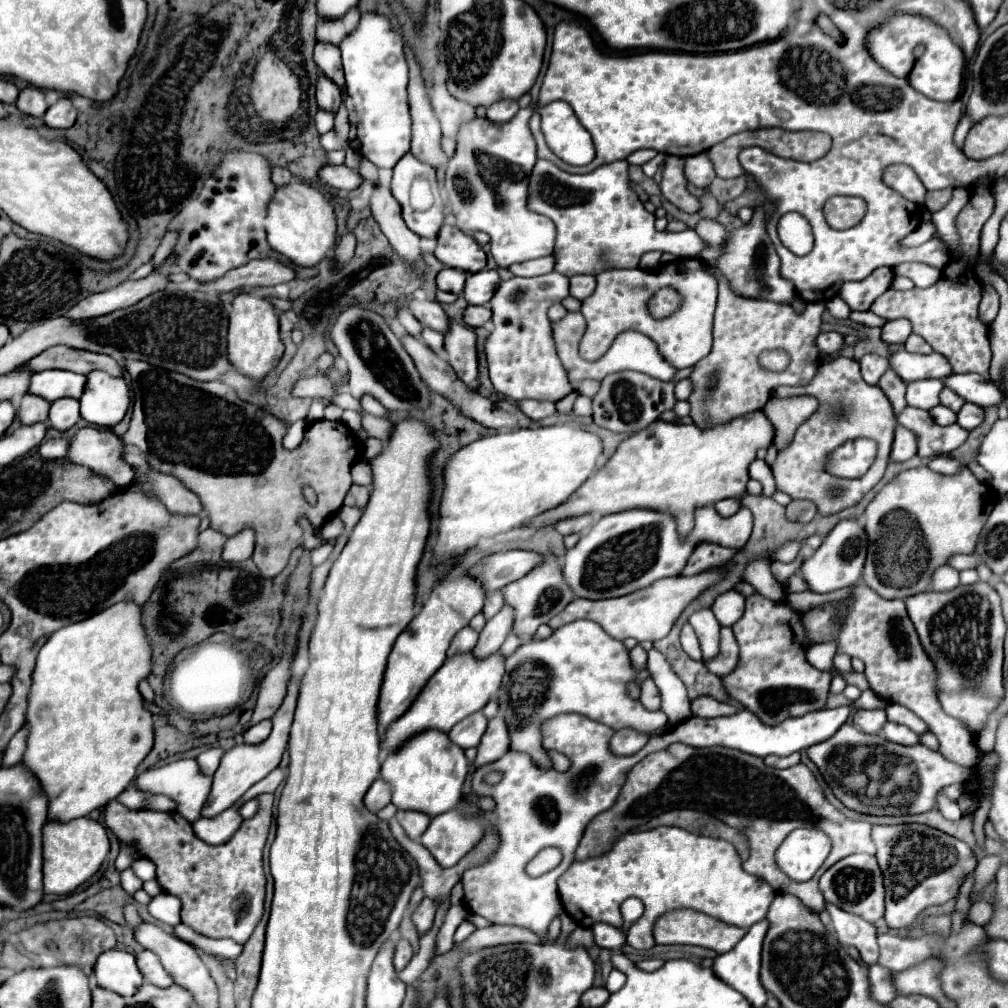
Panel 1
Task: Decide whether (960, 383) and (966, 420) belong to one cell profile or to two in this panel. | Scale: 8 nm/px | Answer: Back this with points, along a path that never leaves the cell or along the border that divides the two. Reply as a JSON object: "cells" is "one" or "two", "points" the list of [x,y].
{"cells":"two","points":[[965,402],[971,402],[972,404],[976,404],[976,406],[980,406],[980,408],[985,409]]}

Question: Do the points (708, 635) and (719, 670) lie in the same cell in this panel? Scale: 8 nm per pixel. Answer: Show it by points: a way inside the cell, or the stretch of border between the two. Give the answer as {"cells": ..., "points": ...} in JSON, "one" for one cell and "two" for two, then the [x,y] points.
{"cells":"two","points":[[703,661],[713,658],[714,656],[717,656],[717,653],[719,652],[719,639],[721,627]]}

